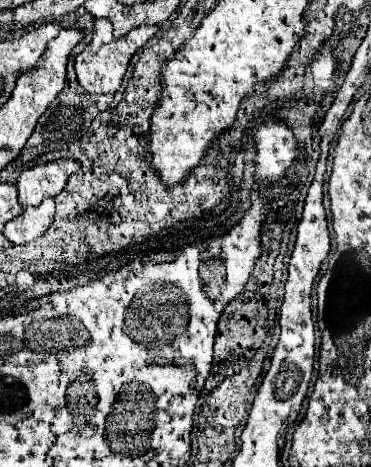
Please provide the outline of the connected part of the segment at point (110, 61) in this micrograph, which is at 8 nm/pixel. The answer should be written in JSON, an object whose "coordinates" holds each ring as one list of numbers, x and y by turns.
{"coordinates":[[95,19,95,35,93,41,75,57,75,71,81,87,85,87,89,93,115,93,121,85,121,79,127,71,127,65,133,57,133,53,143,47,151,37,155,37,159,31,159,25,143,25,133,29,121,39,113,37,113,25,109,19]]}

